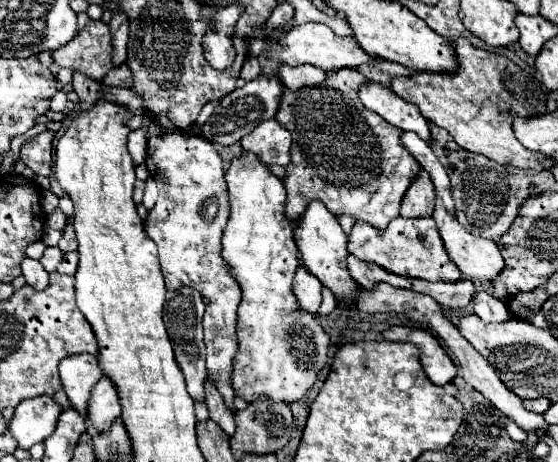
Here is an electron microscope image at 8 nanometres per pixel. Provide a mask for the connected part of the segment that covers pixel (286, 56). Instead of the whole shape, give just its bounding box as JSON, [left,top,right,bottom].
[249,23,373,73]

